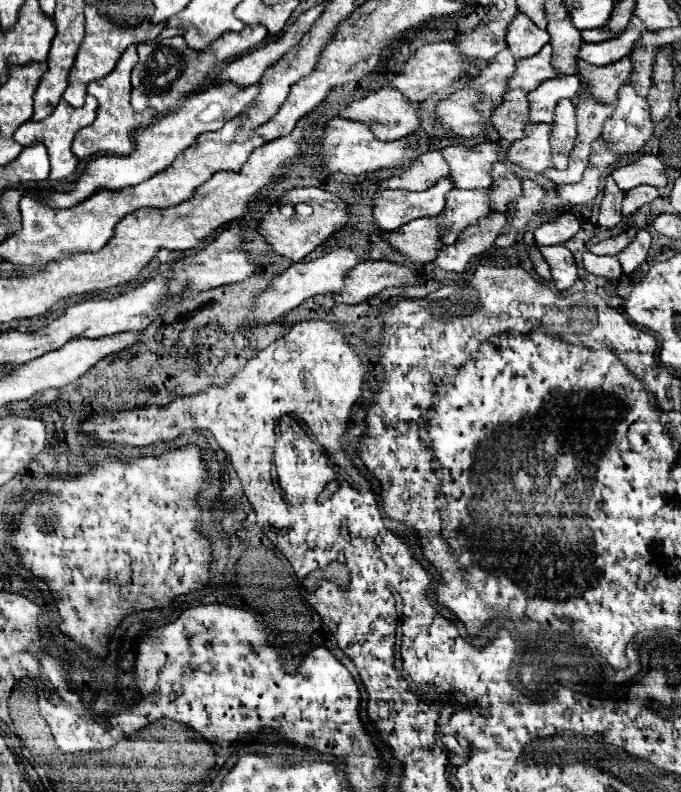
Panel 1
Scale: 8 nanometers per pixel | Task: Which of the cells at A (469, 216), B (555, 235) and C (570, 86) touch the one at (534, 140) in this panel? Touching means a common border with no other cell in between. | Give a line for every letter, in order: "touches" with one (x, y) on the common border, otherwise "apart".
A: apart
B: apart
C: touches (539, 123)

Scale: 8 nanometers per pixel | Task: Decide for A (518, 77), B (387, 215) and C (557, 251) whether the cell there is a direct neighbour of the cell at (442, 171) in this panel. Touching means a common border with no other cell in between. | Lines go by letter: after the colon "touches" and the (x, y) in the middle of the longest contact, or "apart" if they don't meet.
A: apart
B: touches (415, 191)
C: apart

